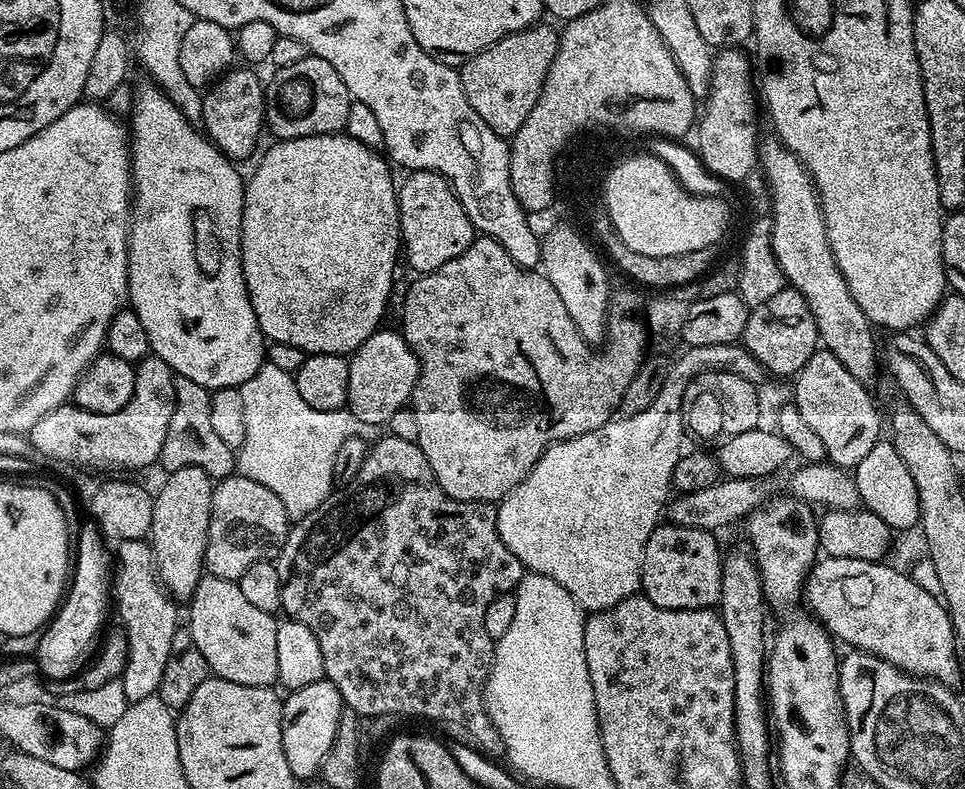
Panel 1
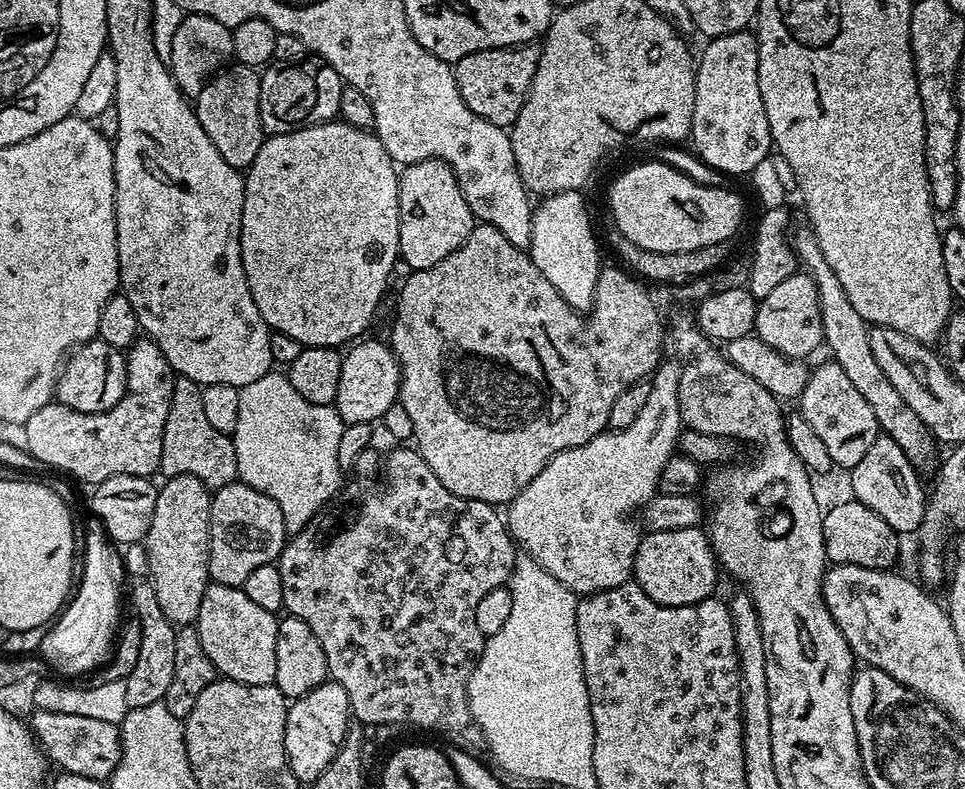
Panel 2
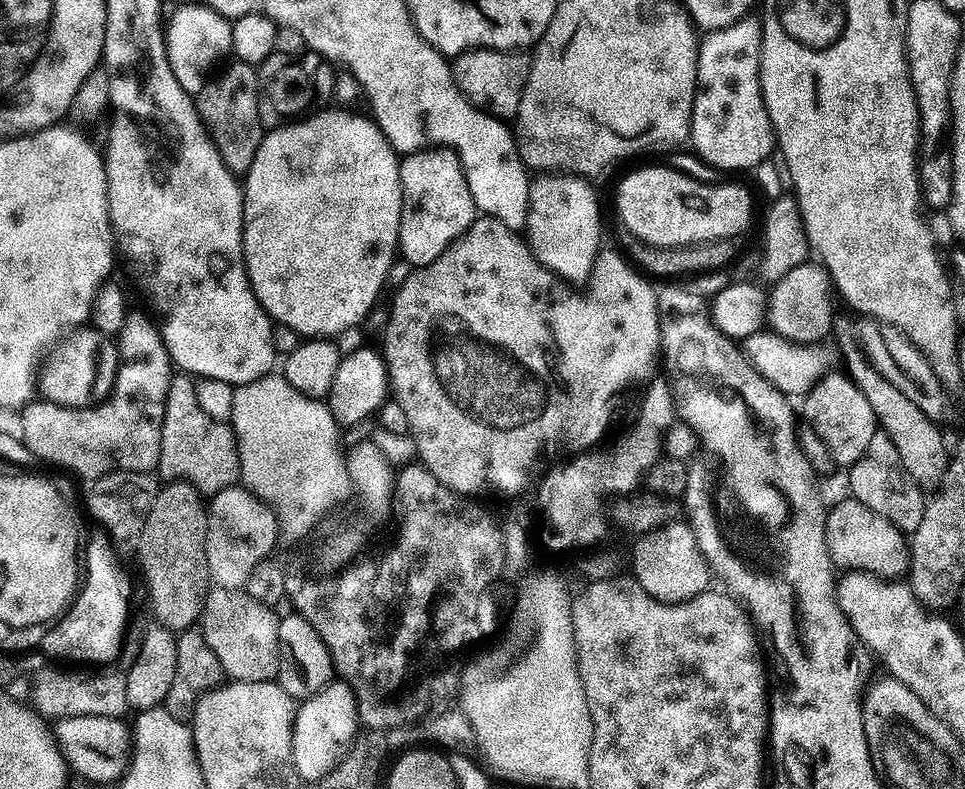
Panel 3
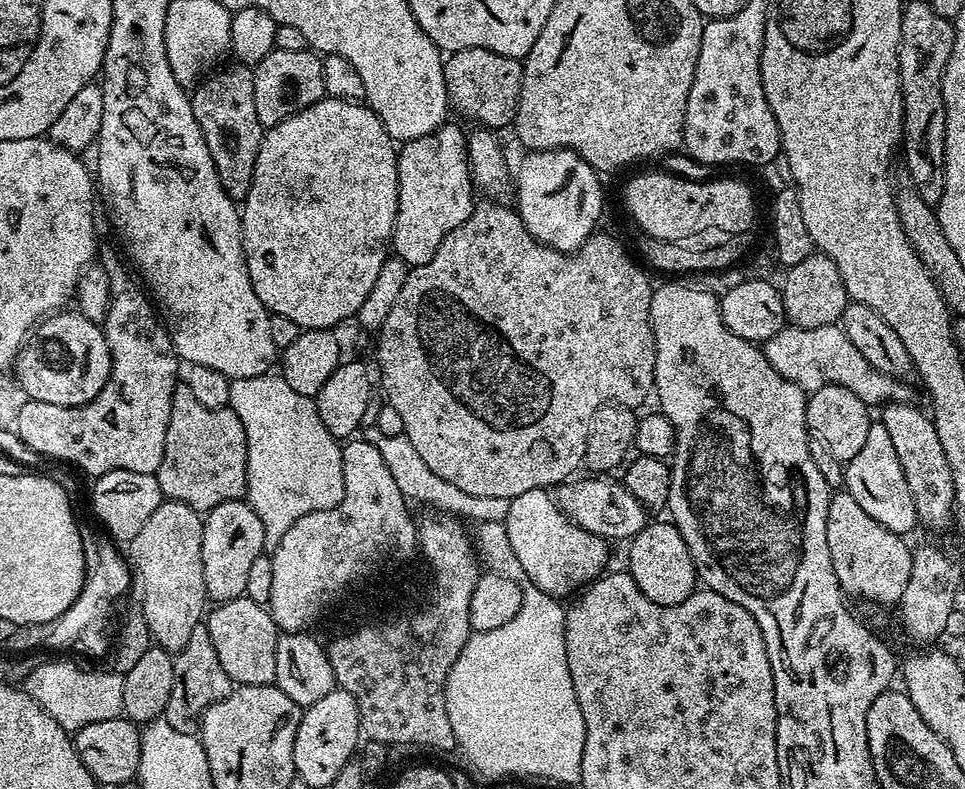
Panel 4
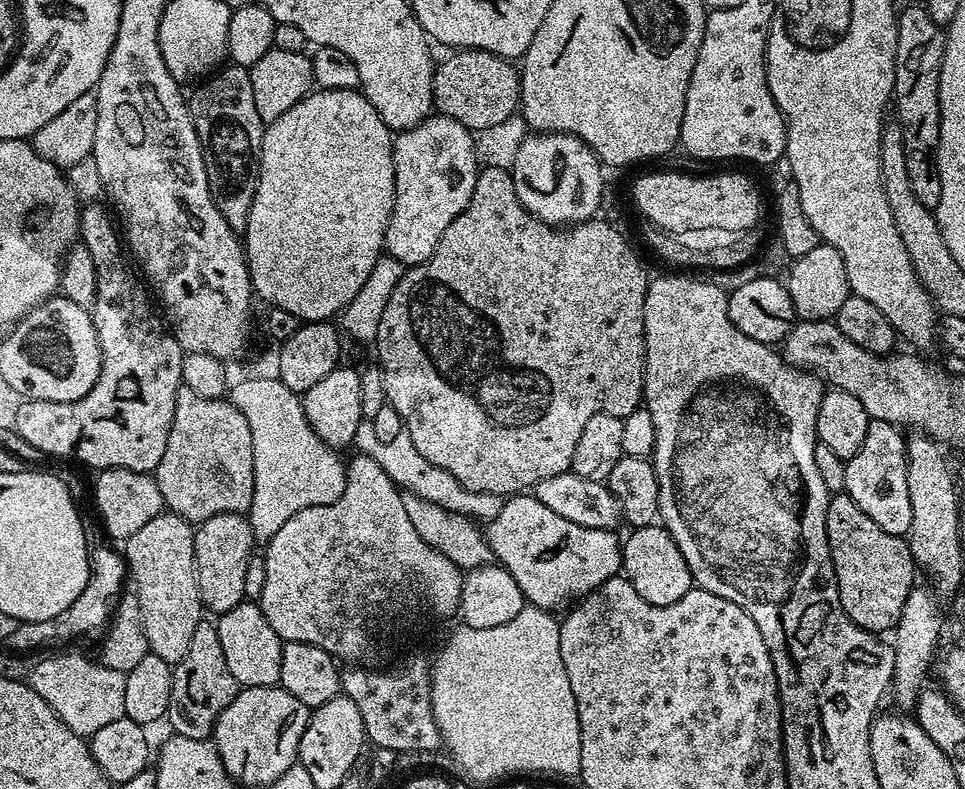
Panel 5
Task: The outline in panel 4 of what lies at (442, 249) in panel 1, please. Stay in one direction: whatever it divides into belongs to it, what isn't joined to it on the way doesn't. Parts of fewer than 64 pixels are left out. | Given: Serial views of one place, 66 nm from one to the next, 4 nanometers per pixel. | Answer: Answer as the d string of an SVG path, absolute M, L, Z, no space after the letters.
M445 122L441 128L435 128L422 138L403 141L396 158L398 210L390 248L409 266L430 262L442 238L446 238L454 226L462 226L474 207L466 132L452 123Z

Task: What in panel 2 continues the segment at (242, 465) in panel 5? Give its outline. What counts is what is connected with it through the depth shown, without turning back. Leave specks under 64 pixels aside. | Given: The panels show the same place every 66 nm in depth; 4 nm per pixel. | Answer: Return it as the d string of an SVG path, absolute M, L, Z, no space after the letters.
M182 375L175 377L172 385L172 401L166 414L166 426L162 434L162 458L160 472L165 477L190 474L209 488L215 490L237 479L236 451L232 437L227 432L214 430L202 410L201 385Z

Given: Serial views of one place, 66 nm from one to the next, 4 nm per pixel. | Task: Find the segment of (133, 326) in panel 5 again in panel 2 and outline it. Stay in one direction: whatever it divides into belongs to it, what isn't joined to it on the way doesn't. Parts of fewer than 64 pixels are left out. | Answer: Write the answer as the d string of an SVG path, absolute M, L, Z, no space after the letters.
M137 338L132 341L126 352L126 363L128 377L124 397L110 410L79 412L73 408L67 408L65 404L55 402L42 406L42 410L34 410L34 414L30 414L30 418L22 424L24 428L22 444L28 453L41 465L49 464L50 467L56 468L52 470L67 474L73 481L85 480L88 486L101 484L106 478L114 478L118 474L155 477L160 472L162 434L166 426L166 414L170 410L172 401L174 373L170 362L166 362L162 350L158 350L155 342L149 338Z

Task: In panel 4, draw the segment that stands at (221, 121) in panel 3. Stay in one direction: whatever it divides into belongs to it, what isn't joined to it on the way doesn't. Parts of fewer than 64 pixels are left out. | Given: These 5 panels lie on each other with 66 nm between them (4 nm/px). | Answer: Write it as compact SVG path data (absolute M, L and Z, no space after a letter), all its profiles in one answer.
M239 62L233 65L233 68L221 67L197 84L190 99L194 118L198 118L198 126L206 138L210 158L214 158L214 166L226 194L231 200L243 202L254 178L254 162L258 158L265 129L260 127L258 113L254 110L252 68Z

